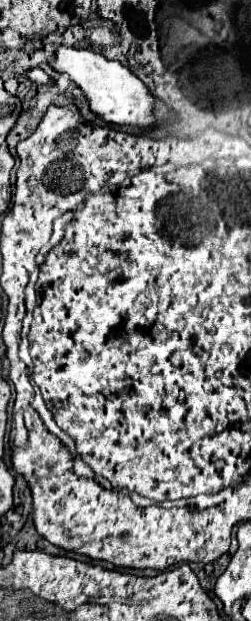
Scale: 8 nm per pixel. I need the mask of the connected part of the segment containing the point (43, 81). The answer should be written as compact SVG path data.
M39 67L29 69L25 75L27 75L27 79L31 79L33 83L39 83L39 85L55 85L55 81L43 69L39 69Z

